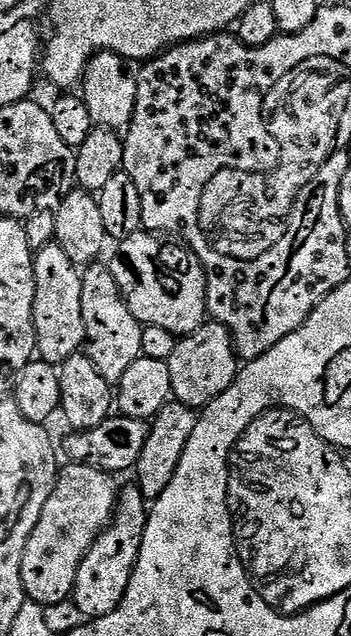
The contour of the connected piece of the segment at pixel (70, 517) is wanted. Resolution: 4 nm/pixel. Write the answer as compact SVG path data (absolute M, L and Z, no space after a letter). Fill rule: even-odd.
M72 461L61 470L56 492L50 497L24 554L24 587L31 602L51 605L73 598L84 558L115 516L116 479L104 467L87 461Z

